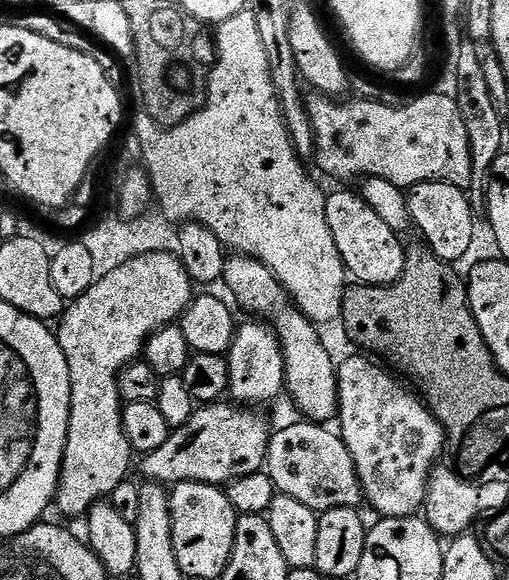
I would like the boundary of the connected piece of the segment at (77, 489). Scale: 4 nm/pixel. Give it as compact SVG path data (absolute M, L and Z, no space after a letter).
M175 252L166 253L147 253L141 257L135 257L130 263L124 263L122 267L118 267L115 271L110 271L110 275L105 277L97 277L96 282L90 287L90 291L86 291L77 299L71 302L65 308L62 316L59 318L60 334L58 340L60 342L60 352L66 359L68 364L68 400L70 401L70 411L68 412L68 434L66 435L66 451L62 459L62 471L60 472L60 486L56 488L55 508L60 508L68 517L83 518L88 510L98 502L111 498L114 487L118 487L118 483L129 480L130 473L128 468L134 465L134 450L131 443L126 439L126 431L124 430L124 410L120 399L120 373L127 365L131 365L144 352L144 346L148 344L148 338L152 334L157 333L159 329L166 328L167 325L175 325L183 317L184 312L188 309L194 296L194 282L190 279L190 275L186 271L186 267L181 263L179 256Z

